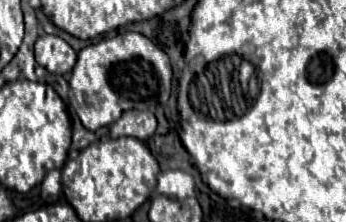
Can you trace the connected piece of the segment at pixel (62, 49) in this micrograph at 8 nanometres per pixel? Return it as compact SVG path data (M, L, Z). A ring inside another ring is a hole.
M44 34L36 40L34 54L36 54L36 62L52 74L70 72L74 68L74 60L76 60L74 48L68 42L64 42L62 38L50 36L50 34Z

